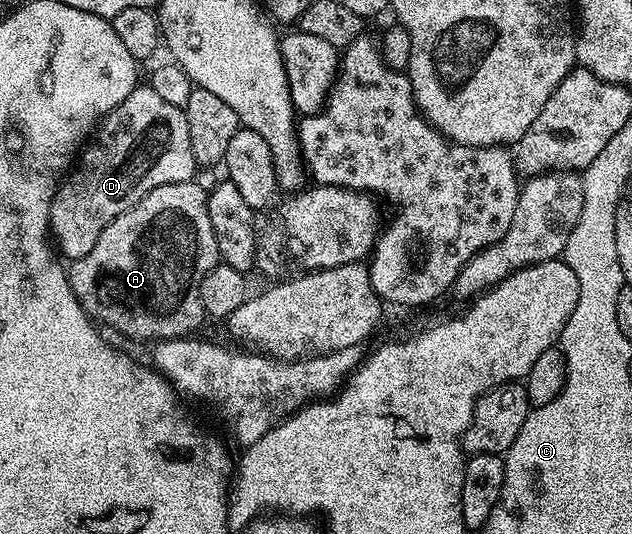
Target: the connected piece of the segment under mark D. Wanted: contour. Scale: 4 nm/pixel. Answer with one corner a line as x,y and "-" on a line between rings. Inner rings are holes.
150,85
136,86
135,91
121,101
121,105
117,105
101,120
93,139
99,143
91,141
82,148
69,174
55,188
51,202
49,231
57,244
58,254
67,261
85,257
85,253
97,245
97,237
101,237
105,225
125,213
125,209
137,205
137,201
141,201
141,197
153,189
170,183
189,183
196,178
197,164
193,157
193,145
189,145
189,125
184,108
169,105

